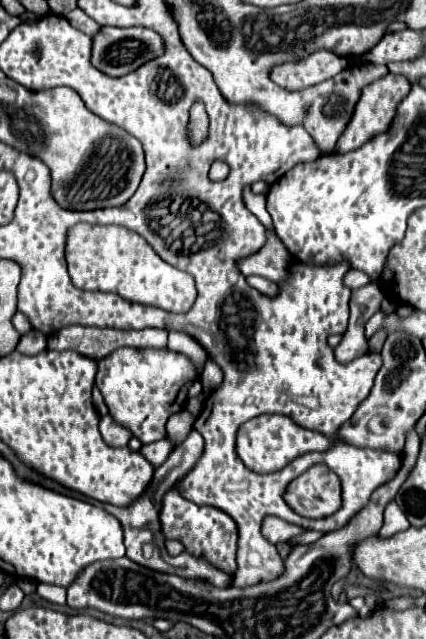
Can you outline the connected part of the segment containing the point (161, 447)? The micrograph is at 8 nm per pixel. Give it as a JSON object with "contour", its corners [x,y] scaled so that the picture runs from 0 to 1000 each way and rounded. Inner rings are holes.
{"contour":[[[390,684],[390,687],[380,687],[380,690],[362,690],[362,693],[333,696],[329,709],[333,709],[362,731],[376,731],[376,728],[394,718],[394,712],[404,709],[404,703],[408,703],[408,693]]]}

